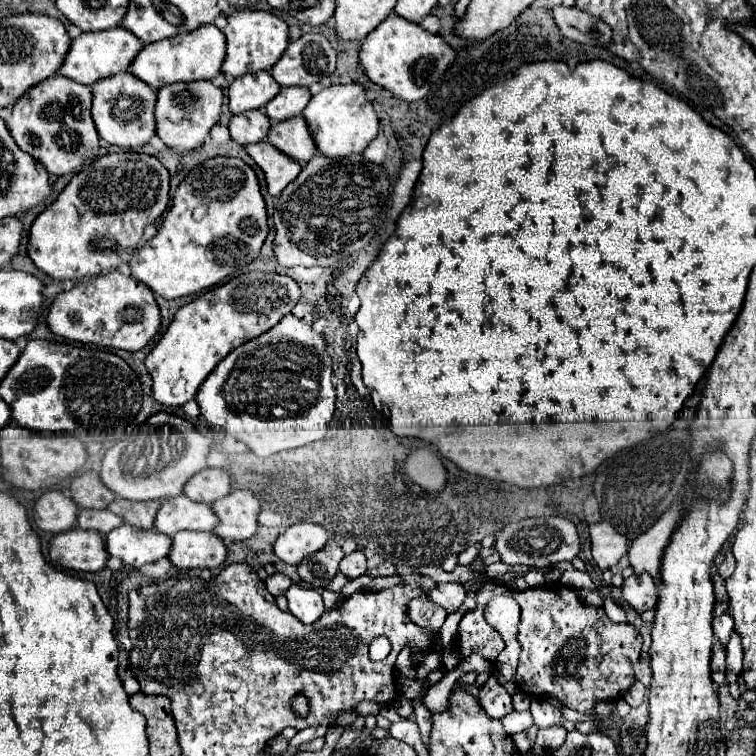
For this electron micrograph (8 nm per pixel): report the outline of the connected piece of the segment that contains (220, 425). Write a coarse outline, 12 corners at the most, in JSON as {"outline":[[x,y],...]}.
{"outline":[[289,313],[209,373],[215,431],[259,457],[323,439],[323,335]]}

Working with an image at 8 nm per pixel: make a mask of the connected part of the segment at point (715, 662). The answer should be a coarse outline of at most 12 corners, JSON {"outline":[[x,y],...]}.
{"outline":[[713,647],[711,675],[715,687],[725,683],[725,649]]}

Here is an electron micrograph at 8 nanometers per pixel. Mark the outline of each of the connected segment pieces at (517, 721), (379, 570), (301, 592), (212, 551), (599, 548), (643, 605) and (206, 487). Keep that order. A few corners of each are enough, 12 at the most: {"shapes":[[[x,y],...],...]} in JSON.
{"shapes":[[[513,711],[501,719],[509,735],[533,725],[529,711]],[[385,561],[375,569],[369,569],[369,577],[395,575],[393,563]],[[291,585],[289,611],[303,623],[325,611],[321,593]],[[213,533],[173,535],[173,567],[217,569],[227,555]],[[607,521],[591,523],[591,555],[611,569],[629,541]],[[649,573],[623,583],[623,599],[643,613],[655,607],[655,581]],[[203,469],[185,483],[183,495],[213,503],[231,491],[225,469]]]}

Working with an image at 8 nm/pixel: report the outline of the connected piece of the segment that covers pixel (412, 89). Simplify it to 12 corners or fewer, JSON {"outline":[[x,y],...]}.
{"outline":[[395,13],[365,37],[369,81],[419,101],[455,51]]}

